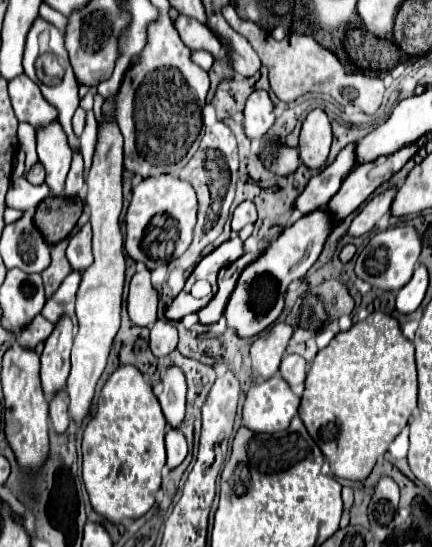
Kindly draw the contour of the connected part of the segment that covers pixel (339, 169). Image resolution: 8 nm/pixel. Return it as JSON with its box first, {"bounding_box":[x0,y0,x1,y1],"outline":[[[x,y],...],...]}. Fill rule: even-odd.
{"bounding_box":[296,142,356,214],"outline":[[[356,142],[348,144],[346,148],[340,150],[340,154],[336,156],[336,160],[330,166],[326,166],[320,174],[310,178],[308,186],[304,188],[304,192],[296,200],[296,208],[302,214],[308,214],[308,212],[312,212],[316,208],[322,208],[332,200],[332,196],[340,190],[344,178],[356,166],[354,150],[356,150]]]}

